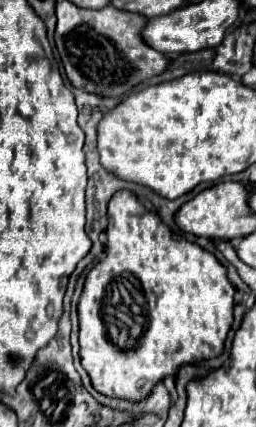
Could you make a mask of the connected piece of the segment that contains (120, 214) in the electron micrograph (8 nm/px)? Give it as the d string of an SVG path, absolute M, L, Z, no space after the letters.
M129 190L109 200L107 214L105 258L87 274L77 306L79 354L97 392L141 400L181 364L221 354L233 322L235 288L213 254L173 234Z

